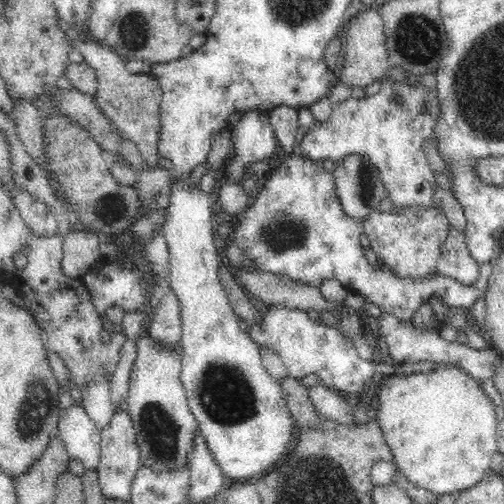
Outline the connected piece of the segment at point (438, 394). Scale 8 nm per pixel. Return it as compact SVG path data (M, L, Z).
M440 363L422 374L390 376L380 384L377 398L380 402L378 424L394 454L394 464L416 487L438 496L461 492L473 488L491 468L493 457L497 454L499 436L496 406L480 387L480 381L462 369Z

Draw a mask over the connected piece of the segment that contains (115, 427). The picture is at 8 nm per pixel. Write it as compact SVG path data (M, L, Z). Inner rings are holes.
M124 405L116 410L108 427L103 428L101 433L101 454L96 470L102 493L108 499L129 502L132 482L134 482L136 472L138 472L140 466L140 448L137 444L137 432L128 409Z

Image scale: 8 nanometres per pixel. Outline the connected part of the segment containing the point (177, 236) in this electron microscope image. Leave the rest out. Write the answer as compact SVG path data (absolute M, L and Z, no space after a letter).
M182 175L171 184L162 228L170 253L171 290L176 293L181 308L180 381L186 389L188 405L202 437L228 482L254 481L274 471L277 463L286 458L295 444L294 427L298 425L287 408L286 399L282 397L282 389L267 373L258 345L240 329L239 318L219 283L219 247L214 243L212 233L212 198L206 196L200 187L190 187L188 182L188 175Z

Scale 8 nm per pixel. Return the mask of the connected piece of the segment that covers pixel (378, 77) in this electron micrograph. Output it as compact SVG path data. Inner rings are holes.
M375 5L355 14L348 24L348 31L342 36L345 43L344 66L337 73L337 81L365 89L369 84L381 81L388 69L389 52L383 18Z

